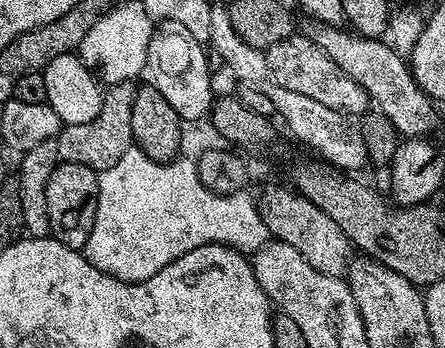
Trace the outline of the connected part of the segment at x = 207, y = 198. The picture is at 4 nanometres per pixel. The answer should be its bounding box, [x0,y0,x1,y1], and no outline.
[82,147,270,281]

